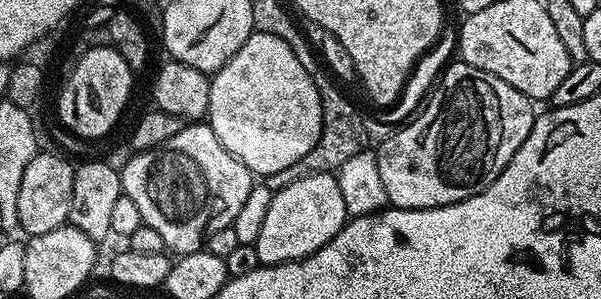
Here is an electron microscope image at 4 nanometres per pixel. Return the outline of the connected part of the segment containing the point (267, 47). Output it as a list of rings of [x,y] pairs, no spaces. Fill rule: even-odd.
[[[253,31],[234,57],[220,71],[213,73],[208,123],[216,138],[220,138],[234,157],[244,162],[251,172],[265,178],[280,170],[288,170],[288,166],[300,162],[300,158],[316,146],[322,133],[322,103],[316,82],[308,70],[304,70],[304,62],[300,62],[292,46],[288,46],[284,38],[276,38],[276,34]]]

